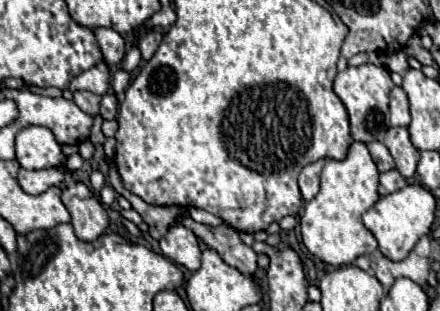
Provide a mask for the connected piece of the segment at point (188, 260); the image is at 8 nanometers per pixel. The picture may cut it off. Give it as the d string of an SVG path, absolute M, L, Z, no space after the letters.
M184 226L170 228L162 238L160 238L160 250L166 258L172 262L188 268L190 272L200 268L200 246L198 238L192 230Z

